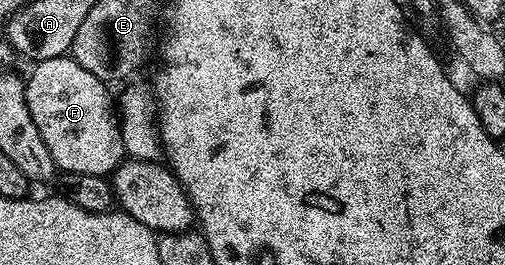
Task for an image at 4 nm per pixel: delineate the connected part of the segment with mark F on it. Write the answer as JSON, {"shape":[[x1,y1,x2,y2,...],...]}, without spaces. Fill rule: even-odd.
{"shape":[[69,55,36,62,32,68,33,74,25,81,27,111,31,111,31,119,35,119,35,127,39,127,39,135,43,135,43,143,47,143,47,151,51,151,51,159,58,170,100,177,112,174,127,154,123,147,119,113,114,98,113,101,109,98,110,86,91,75,87,67,79,67]]}

